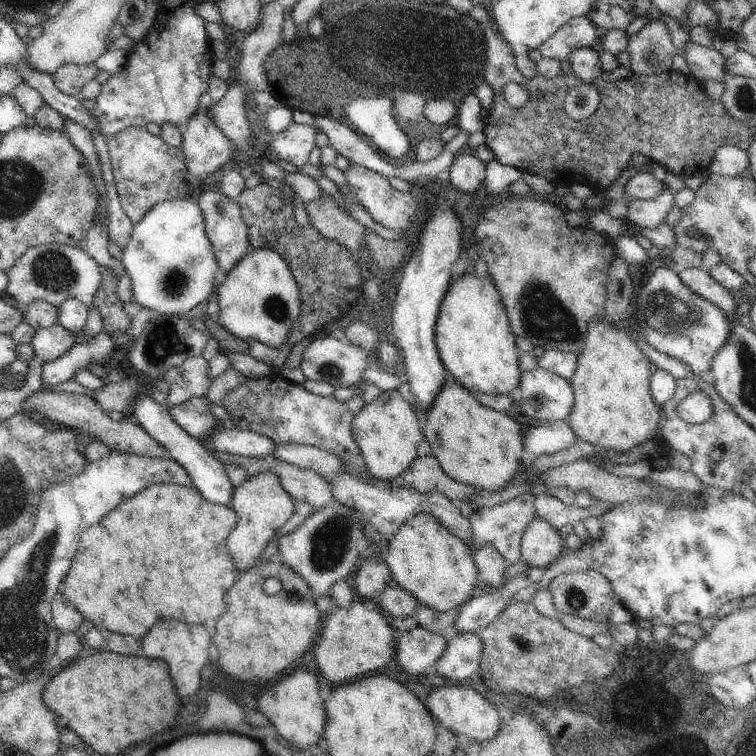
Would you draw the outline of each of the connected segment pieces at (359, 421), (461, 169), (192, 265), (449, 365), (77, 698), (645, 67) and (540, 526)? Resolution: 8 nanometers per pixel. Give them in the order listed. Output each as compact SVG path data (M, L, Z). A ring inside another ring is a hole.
M398 389L382 391L377 398L365 404L352 419L351 431L353 440L360 447L365 467L380 482L391 481L406 470L417 457L418 445L424 440L411 400Z
M461 151L456 155L448 171L448 178L460 190L474 192L485 180L484 163L474 153Z
M187 195L178 199L162 201L153 206L133 226L130 240L122 253L122 263L132 282L132 300L156 314L178 316L179 312L190 312L192 308L214 296L215 272L218 268L211 242L207 237L202 211L196 200Z
M473 269L459 276L443 296L435 326L435 343L439 357L445 368L452 374L454 381L458 381L474 394L476 392L494 395L517 393L521 381L518 367L521 350L516 347L516 336L510 328L510 321L496 283L489 274L482 276L474 271Z
M112 652L94 653L74 658L68 666L47 682L42 698L44 704L47 704L47 707L57 714L62 725L74 730L81 740L100 754L116 754L116 752L128 748L130 744L136 744L140 740L146 740L146 738L162 732L164 728L170 726L170 722L174 720L174 716L180 710L180 698L176 696L169 666L164 660L120 656L120 654L112 654Z
M649 19L628 39L629 69L636 75L659 75L676 68L680 50L672 42L666 22Z
M535 516L526 526L521 538L521 560L530 568L547 567L563 552L565 538L546 520Z

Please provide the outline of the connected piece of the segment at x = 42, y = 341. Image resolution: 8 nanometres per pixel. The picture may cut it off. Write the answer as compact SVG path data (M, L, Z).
M58 322L51 327L36 329L34 336L29 342L34 351L32 364L48 364L57 361L76 344L77 336Z

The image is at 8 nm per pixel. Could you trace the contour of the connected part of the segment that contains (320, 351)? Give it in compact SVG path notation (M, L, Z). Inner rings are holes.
M331 335L309 343L303 352L300 368L308 380L328 382L336 388L358 385L362 388L362 373L370 367L370 358L375 359L374 353L367 353L355 344L344 344Z

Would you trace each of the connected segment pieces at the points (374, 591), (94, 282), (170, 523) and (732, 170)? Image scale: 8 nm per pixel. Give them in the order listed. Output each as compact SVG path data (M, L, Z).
M368 558L359 564L354 590L368 600L376 601L394 578L389 564L383 559Z
M56 243L38 245L28 249L6 272L8 282L3 295L23 309L36 299L59 307L68 297L76 297L89 306L89 316L83 332L88 339L93 339L103 330L101 314L92 304L102 281L102 272L102 267L78 246Z
M162 483L146 487L136 496L121 502L80 537L78 556L75 556L59 592L88 622L116 634L130 634L136 640L144 638L158 620L166 618L176 618L189 625L217 621L226 610L228 590L241 575L227 545L227 538L237 522L237 512L231 505L212 504L192 486Z
M722 145L713 156L708 172L712 175L739 177L749 167L749 154L736 145Z

